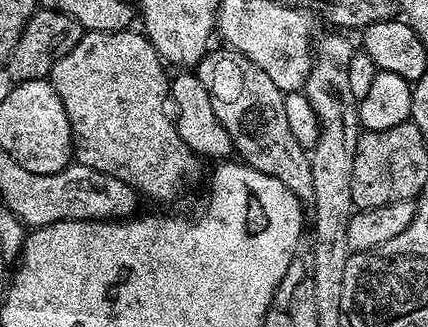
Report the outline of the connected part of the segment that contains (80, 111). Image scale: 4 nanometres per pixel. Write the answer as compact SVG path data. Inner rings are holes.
M136 31L86 32L81 42L53 65L49 82L65 105L65 113L71 122L73 155L78 162L125 181L140 196L175 199L194 181L200 160L175 128L169 110L169 75L163 72L165 64L146 34Z

